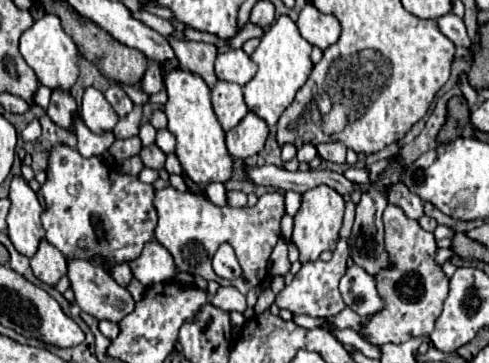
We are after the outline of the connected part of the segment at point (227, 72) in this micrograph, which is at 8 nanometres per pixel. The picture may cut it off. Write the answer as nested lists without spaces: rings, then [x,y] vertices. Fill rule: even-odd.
[[[242,48],[224,52],[216,58],[216,76],[218,76],[218,80],[236,82],[236,84],[244,86],[254,78],[254,74],[256,74],[256,66]]]

